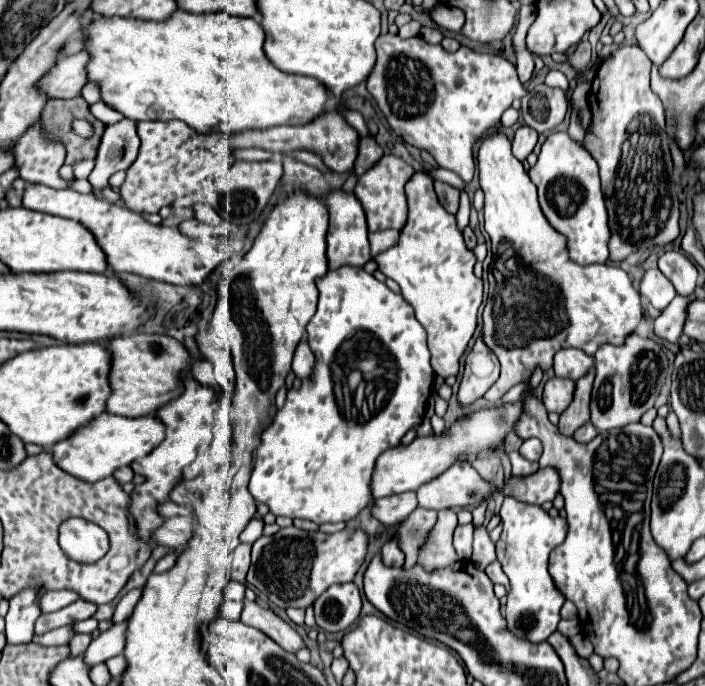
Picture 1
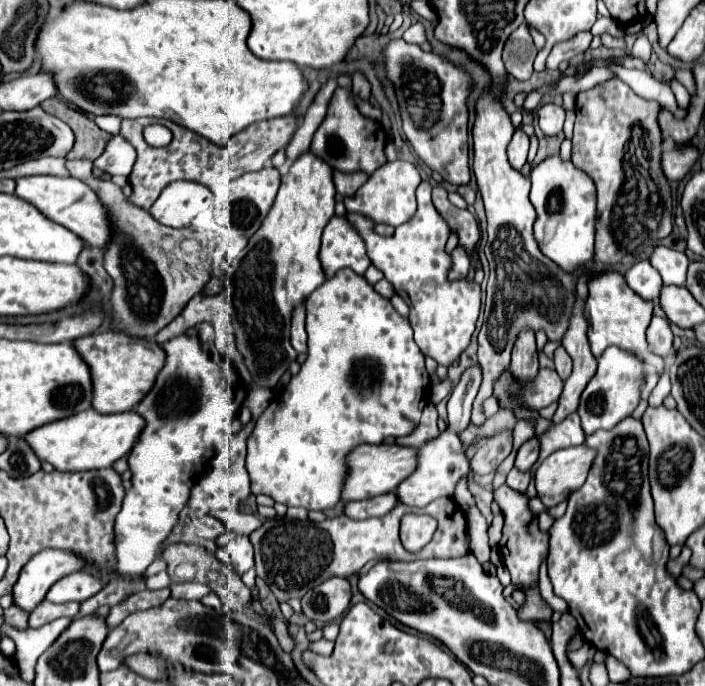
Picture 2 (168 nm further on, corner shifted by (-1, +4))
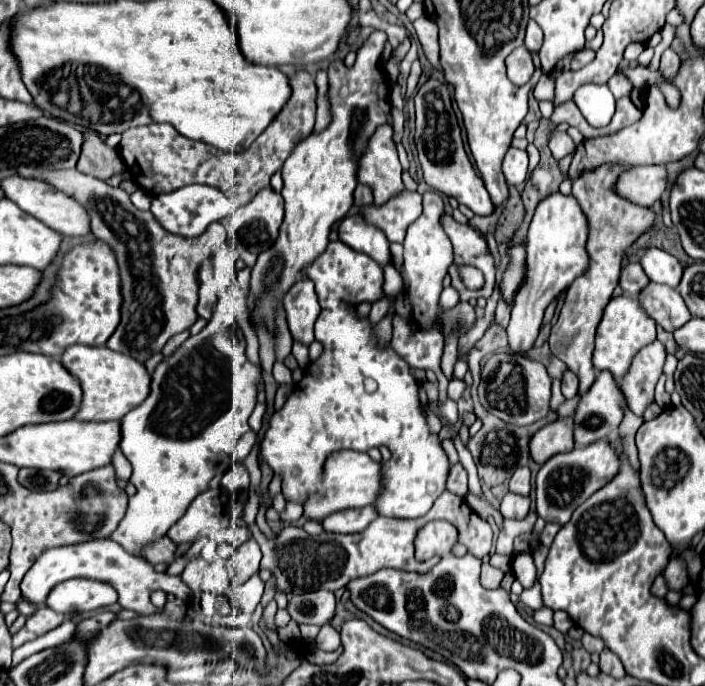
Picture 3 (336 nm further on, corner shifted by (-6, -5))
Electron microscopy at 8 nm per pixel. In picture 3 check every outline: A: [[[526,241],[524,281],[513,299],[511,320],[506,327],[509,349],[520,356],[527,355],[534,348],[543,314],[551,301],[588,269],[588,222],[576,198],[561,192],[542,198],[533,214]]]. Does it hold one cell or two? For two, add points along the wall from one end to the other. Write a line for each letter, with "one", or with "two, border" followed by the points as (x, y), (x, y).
A: one

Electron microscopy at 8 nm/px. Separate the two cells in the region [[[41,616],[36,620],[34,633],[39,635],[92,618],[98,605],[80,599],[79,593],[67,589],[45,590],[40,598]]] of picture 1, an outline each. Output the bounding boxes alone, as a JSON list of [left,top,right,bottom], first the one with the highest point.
[[40,589,80,614],[34,599,98,635]]

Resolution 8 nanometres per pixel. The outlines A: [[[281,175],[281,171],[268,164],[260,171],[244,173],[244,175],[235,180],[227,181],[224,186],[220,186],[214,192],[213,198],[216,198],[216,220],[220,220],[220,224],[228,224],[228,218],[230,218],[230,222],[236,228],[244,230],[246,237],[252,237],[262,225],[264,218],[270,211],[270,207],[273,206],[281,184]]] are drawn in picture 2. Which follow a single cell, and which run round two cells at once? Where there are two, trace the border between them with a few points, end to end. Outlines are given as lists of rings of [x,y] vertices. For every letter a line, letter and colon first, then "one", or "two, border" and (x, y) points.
A: one

